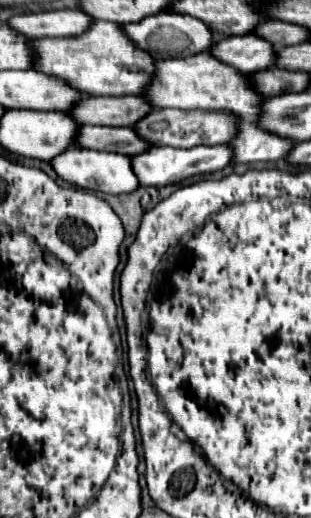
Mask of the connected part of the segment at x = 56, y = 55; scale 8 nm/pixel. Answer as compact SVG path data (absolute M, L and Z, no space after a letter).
M94 21L80 37L36 39L32 47L40 55L40 67L36 69L62 77L88 95L142 95L156 75L156 59L140 49L118 23Z

